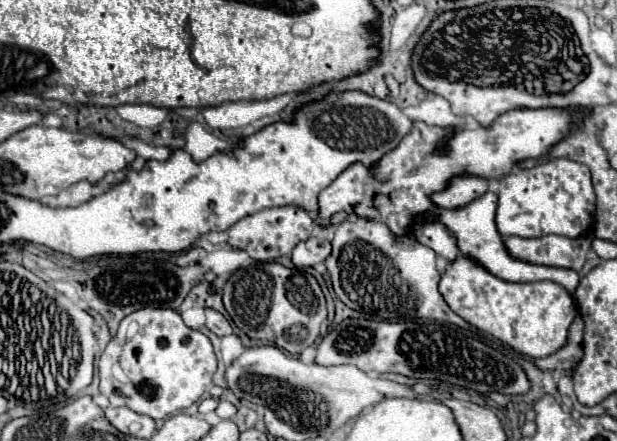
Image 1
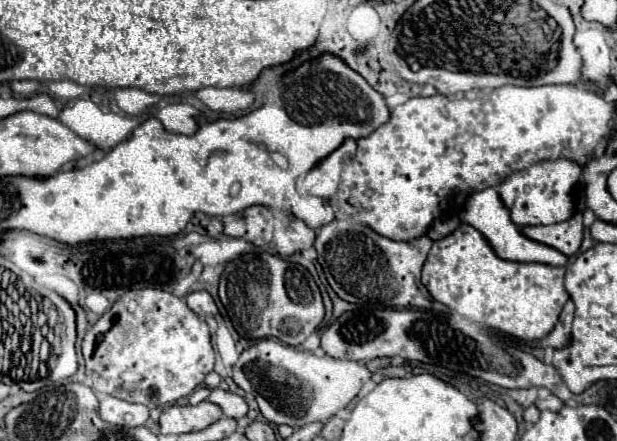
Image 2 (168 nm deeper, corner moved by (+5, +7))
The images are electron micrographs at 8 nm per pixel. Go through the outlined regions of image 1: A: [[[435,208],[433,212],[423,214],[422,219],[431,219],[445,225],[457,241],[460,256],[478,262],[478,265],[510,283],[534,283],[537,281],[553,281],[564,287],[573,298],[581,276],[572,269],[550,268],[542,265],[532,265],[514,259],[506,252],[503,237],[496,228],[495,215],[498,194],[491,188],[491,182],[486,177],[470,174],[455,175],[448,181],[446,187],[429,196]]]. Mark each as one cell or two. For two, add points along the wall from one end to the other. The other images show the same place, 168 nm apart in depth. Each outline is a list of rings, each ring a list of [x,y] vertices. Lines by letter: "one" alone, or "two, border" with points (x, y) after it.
A: two, border (490, 187), (460, 207), (443, 208), (435, 206)

